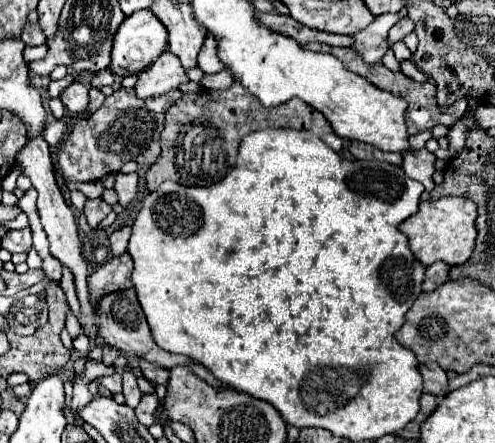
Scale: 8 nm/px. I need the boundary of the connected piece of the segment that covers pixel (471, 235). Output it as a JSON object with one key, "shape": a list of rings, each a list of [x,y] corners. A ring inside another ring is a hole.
{"shape":[[[443,197],[439,201],[421,201],[419,211],[405,219],[399,229],[407,235],[411,253],[423,265],[431,265],[435,261],[443,261],[447,265],[461,265],[465,263],[475,247],[475,217],[477,207],[473,201],[465,197]]]}

